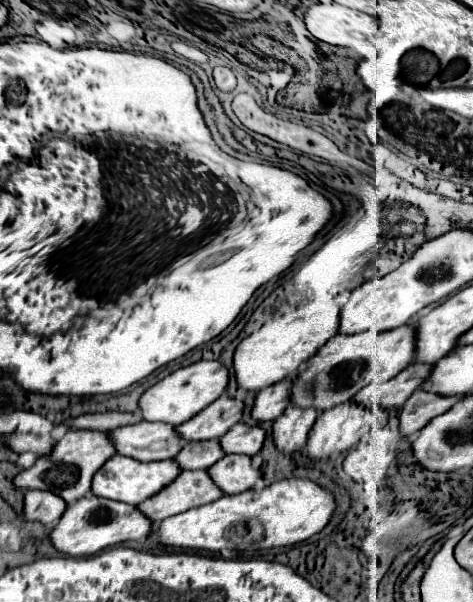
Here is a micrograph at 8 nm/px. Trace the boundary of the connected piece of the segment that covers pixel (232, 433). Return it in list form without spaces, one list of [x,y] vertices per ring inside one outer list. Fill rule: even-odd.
[[[238,423],[224,437],[220,437],[220,445],[224,453],[240,453],[254,457],[262,449],[264,439],[266,439],[266,431],[262,427]]]

